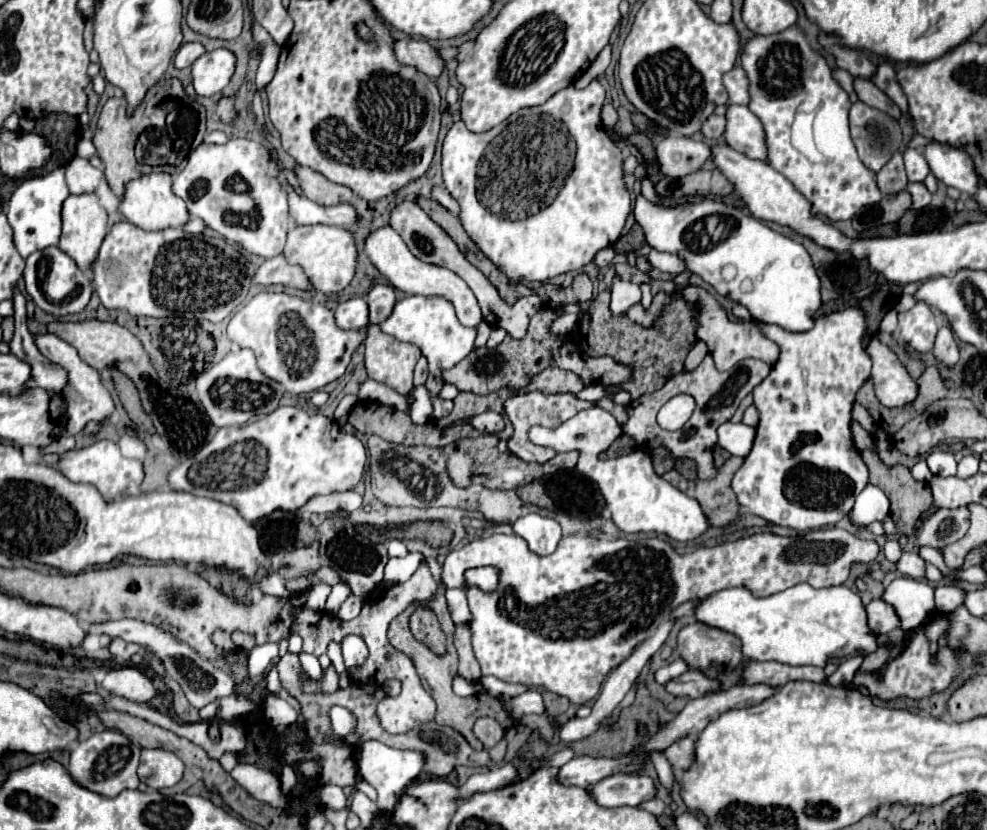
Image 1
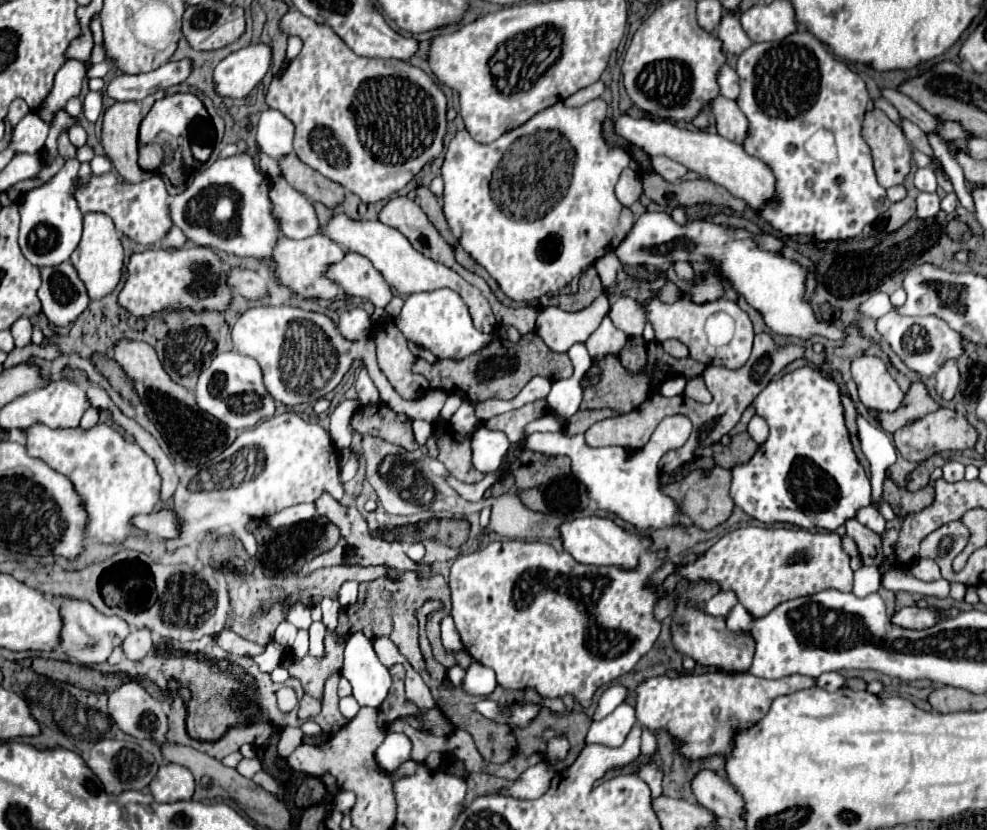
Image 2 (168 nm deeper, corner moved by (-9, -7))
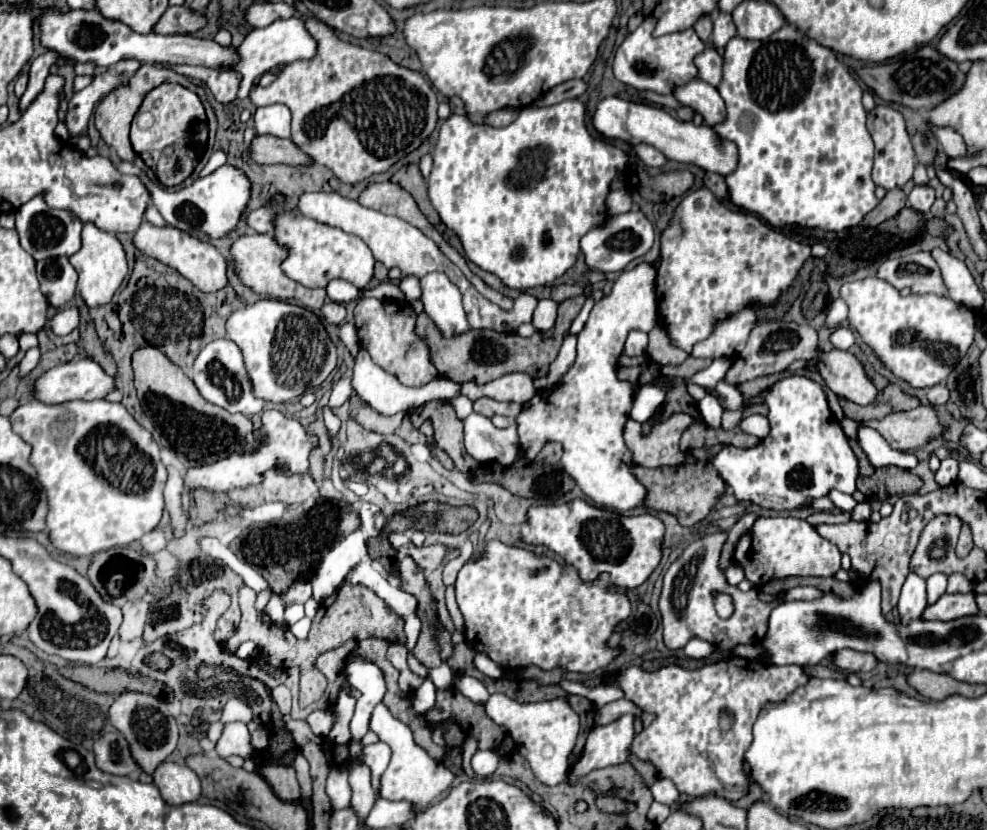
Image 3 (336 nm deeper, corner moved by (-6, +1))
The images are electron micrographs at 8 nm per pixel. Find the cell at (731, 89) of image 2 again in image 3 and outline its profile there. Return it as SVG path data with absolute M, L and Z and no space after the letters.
M708 47L704 53L700 53L694 59L696 67L698 67L698 77L714 87L718 87L718 83L722 81L722 57L716 53L716 49Z

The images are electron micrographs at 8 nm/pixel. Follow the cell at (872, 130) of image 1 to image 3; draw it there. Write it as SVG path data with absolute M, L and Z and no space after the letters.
M876 105L868 113L866 127L876 145L876 157L874 157L874 169L872 169L874 183L882 185L884 189L900 189L912 177L912 171L914 171L914 149L906 133L904 117L888 105Z

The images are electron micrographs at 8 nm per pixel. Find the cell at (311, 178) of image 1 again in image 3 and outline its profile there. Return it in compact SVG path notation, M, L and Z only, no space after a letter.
M258 137L252 145L252 157L260 165L304 165L308 167L312 159L302 153L290 139L278 137Z

